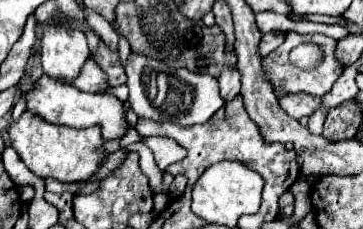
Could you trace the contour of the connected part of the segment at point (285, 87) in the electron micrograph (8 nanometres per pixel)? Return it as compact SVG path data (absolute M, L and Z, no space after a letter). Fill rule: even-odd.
M288 31L286 35L284 35L284 43L278 47L278 49L274 49L268 57L264 57L264 75L266 75L266 79L272 83L272 87L274 87L274 93L286 93L286 95L290 95L290 93L310 93L310 95L318 95L318 97L324 97L330 89L332 89L332 85L334 85L334 81L340 77L340 73L342 73L342 69L340 69L340 65L336 65L336 59L334 59L334 49L336 49L336 43L338 41L334 41L332 37L326 37L326 35L302 35L302 33L296 33L296 31ZM302 43L314 43L314 45L320 45L320 49L322 49L322 61L320 61L320 65L316 65L316 67L312 67L312 69L298 69L298 67L294 67L292 63L290 63L290 59L288 59L288 55L290 55L290 51L294 49L294 47L298 47L298 45L302 45Z

